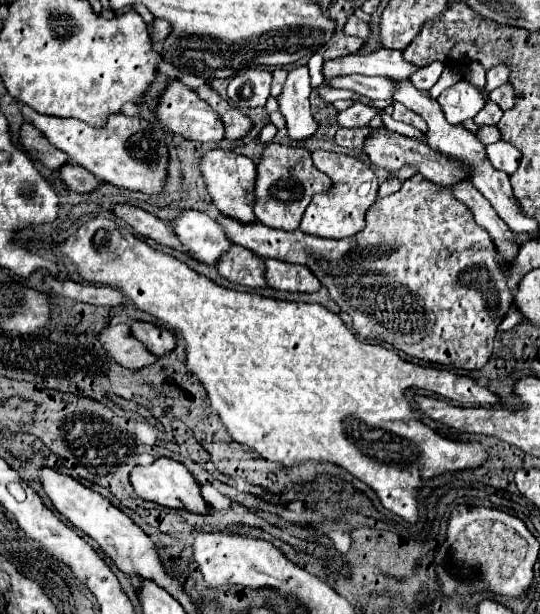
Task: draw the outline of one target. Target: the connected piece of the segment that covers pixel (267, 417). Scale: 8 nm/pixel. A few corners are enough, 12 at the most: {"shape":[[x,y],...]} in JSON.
{"shape":[[93,217],[55,249],[185,341],[229,435],[417,521],[481,445],[403,391],[499,401]]}

